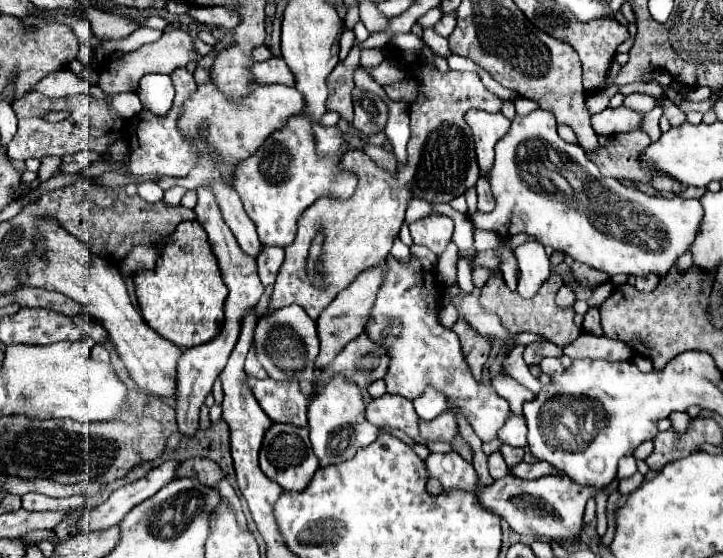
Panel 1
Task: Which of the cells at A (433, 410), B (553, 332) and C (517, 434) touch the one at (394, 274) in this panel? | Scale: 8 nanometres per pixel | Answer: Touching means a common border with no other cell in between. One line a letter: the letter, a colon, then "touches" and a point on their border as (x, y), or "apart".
A: touches (438, 390)
B: apart
C: touches (504, 424)

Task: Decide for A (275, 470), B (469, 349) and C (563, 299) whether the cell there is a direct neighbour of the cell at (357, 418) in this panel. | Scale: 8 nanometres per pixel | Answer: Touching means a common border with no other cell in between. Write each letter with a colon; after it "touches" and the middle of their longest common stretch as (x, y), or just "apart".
A: touches (312, 448)
B: apart
C: apart

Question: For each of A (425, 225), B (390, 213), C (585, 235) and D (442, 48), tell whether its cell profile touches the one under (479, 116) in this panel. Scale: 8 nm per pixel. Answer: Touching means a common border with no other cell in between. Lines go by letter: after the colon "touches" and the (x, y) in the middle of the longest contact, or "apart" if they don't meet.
A: apart
B: touches (471, 131)
C: touches (496, 144)
D: apart

